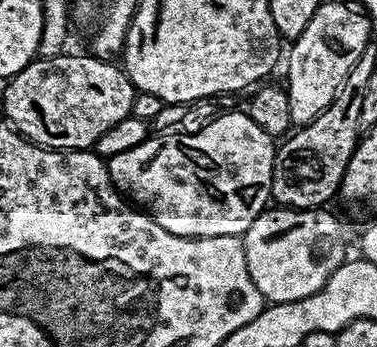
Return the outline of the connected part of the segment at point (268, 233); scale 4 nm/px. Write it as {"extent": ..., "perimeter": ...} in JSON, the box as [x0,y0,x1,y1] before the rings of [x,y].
{"extent":[244,206,347,302],"perimeter":[[[270,206],[248,226],[244,234],[248,274],[252,274],[252,282],[256,282],[256,290],[260,290],[263,301],[296,302],[308,298],[308,294],[316,294],[347,259],[342,224],[326,211],[330,210]]]}

